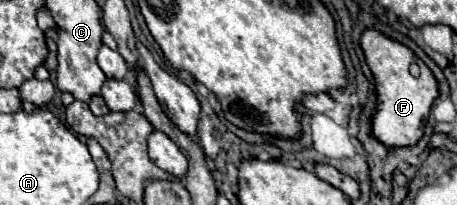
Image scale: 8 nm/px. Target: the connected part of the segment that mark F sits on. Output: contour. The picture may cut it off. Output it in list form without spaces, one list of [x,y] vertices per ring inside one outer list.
[[[366,28],[362,34],[362,50],[366,56],[366,62],[376,78],[376,92],[378,92],[378,106],[376,106],[376,114],[372,120],[372,130],[374,136],[378,140],[382,140],[384,144],[390,146],[412,146],[416,144],[422,134],[424,134],[424,126],[428,122],[428,114],[432,108],[432,102],[438,98],[438,80],[434,78],[434,74],[430,72],[430,68],[420,60],[420,76],[412,76],[408,66],[416,60],[416,54],[384,36],[382,32],[374,30],[374,28]]]

